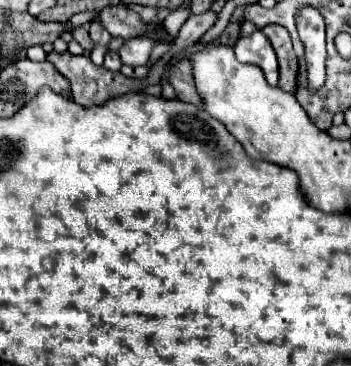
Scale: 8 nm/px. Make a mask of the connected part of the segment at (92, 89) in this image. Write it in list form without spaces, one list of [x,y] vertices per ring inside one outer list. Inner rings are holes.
[[[48,53],[46,57],[68,81],[70,81],[70,87],[72,87],[72,99],[82,105],[82,107],[92,107],[92,105],[100,105],[104,101],[108,101],[110,97],[116,97],[116,95],[124,95],[124,93],[132,93],[132,91],[142,91],[144,87],[148,87],[148,81],[144,79],[128,79],[124,77],[122,73],[112,73],[104,67],[96,67],[88,57],[80,55],[80,57],[74,57],[70,53]]]

